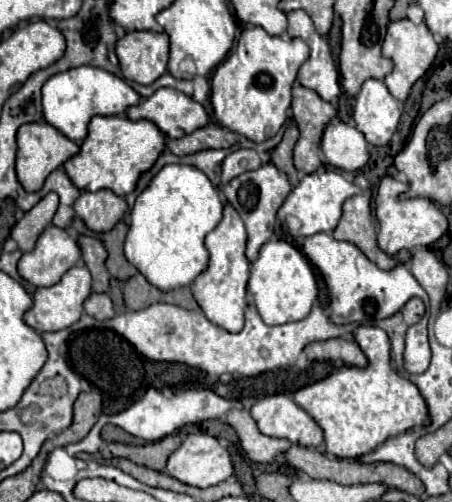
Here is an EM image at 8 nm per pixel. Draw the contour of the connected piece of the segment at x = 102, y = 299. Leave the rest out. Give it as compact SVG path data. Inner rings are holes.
M92 292L86 302L84 302L84 312L96 320L106 320L114 316L114 308L112 308L112 300L108 298L108 294L98 294Z

